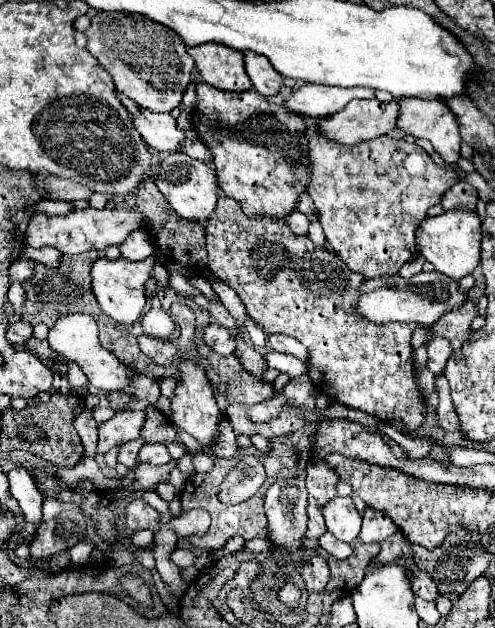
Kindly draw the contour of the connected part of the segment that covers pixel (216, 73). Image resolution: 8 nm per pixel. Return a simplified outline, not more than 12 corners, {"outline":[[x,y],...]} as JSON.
{"outline":[[218,43],[190,47],[202,81],[250,91],[244,55]]}

